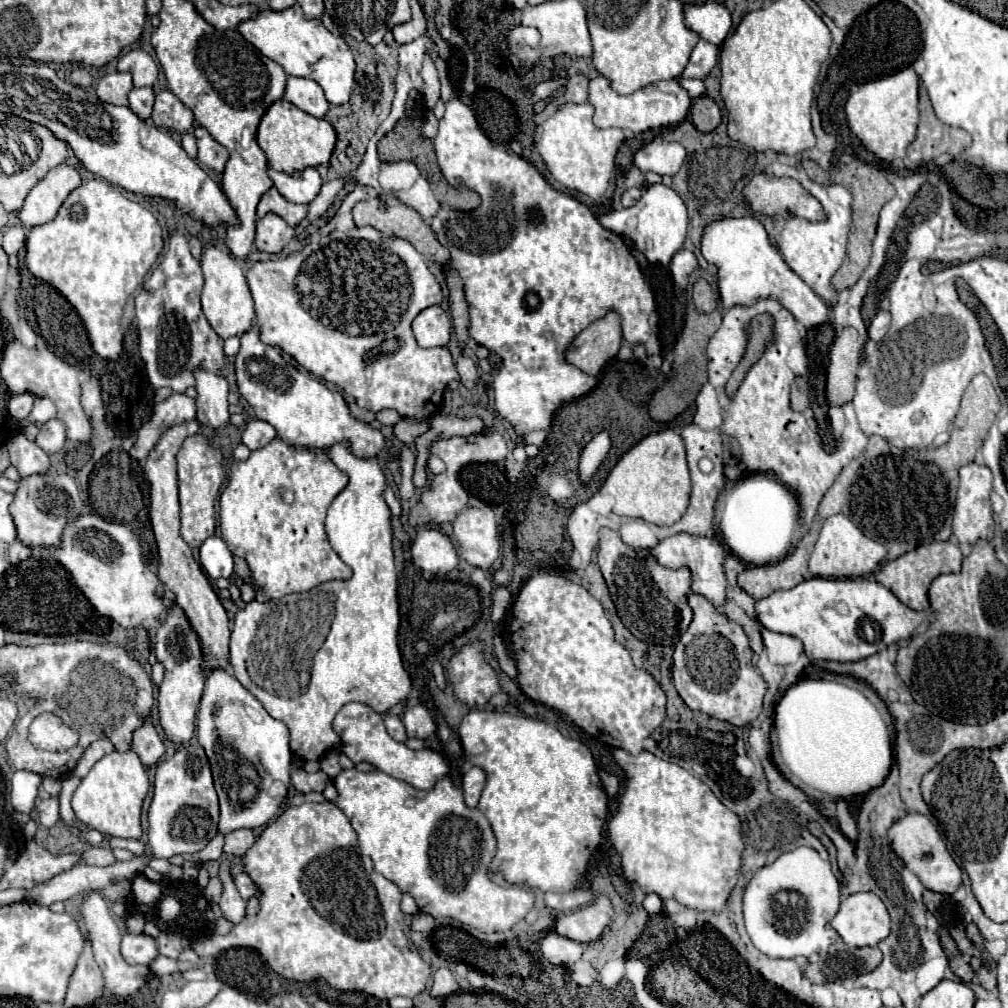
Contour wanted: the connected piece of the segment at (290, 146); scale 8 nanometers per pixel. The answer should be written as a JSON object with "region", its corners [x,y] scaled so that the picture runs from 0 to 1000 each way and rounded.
{"region":[[[279,98],[273,100],[267,106],[267,110],[261,114],[255,130],[255,140],[261,152],[265,154],[269,168],[289,174],[291,170],[322,164],[332,148],[334,136],[332,136],[332,128],[322,118],[313,118],[303,110],[297,110],[291,102]]]}

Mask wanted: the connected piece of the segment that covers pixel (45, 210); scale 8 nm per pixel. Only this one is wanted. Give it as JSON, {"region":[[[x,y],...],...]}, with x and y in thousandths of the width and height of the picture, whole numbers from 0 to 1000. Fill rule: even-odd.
{"region":[[[59,164],[51,168],[27,193],[23,207],[19,209],[21,223],[31,227],[55,217],[64,195],[80,184],[80,176],[74,166]]]}

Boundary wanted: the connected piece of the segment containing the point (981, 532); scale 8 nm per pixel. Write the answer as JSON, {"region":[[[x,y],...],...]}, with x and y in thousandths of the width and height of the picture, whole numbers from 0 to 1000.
{"region":[[[961,459],[951,465],[951,487],[949,487],[949,499],[945,509],[945,531],[951,539],[967,539],[971,535],[985,535],[985,511],[983,511],[983,483],[985,483],[985,471],[981,463],[971,459]]]}

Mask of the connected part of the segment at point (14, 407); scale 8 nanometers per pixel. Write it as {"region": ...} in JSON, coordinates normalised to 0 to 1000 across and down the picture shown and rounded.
{"region":[[[31,390],[13,392],[9,398],[9,410],[19,418],[31,410],[31,404],[33,404],[33,392]]]}

